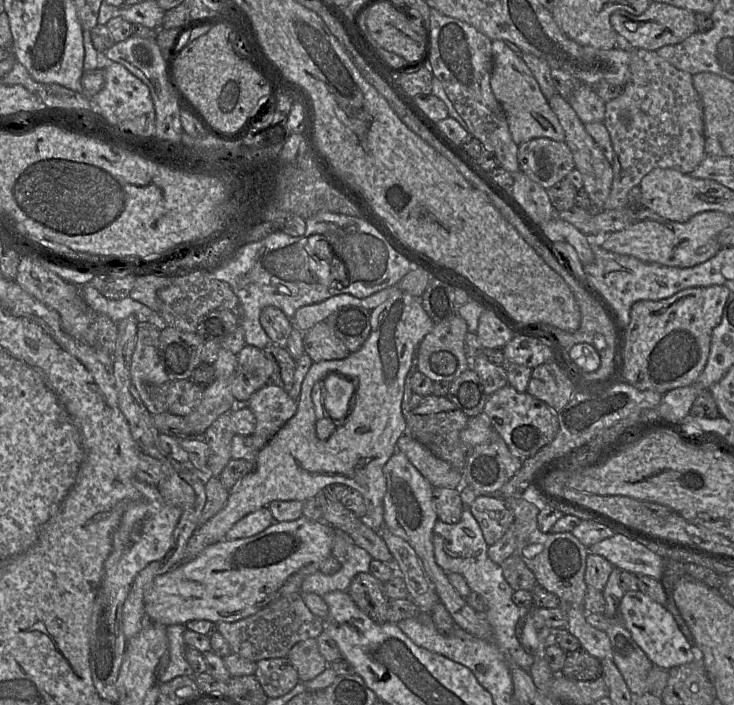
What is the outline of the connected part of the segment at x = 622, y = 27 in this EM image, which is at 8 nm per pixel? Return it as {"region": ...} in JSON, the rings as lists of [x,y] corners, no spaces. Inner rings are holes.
{"region":[[[650,2],[648,9],[638,16],[626,10],[616,10],[610,16],[610,24],[632,48],[648,51],[657,51],[665,45],[681,43],[698,31],[694,12],[662,2]]]}

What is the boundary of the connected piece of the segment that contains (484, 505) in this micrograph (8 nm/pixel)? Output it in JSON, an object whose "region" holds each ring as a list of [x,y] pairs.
{"region":[[[478,495],[469,510],[478,522],[488,546],[496,543],[514,521],[514,512],[506,500],[496,496]]]}

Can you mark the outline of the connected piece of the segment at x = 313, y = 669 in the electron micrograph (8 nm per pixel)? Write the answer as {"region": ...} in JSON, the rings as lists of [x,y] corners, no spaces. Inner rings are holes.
{"region":[[[315,638],[296,643],[287,658],[296,668],[301,682],[310,681],[321,674],[329,665],[321,655]]]}

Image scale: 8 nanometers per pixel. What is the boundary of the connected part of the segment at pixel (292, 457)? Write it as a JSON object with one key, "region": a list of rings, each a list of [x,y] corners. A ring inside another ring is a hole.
{"region":[[[395,292],[370,311],[370,326],[370,334],[358,351],[344,359],[312,364],[302,383],[296,413],[257,452],[254,469],[229,491],[224,508],[194,531],[180,564],[191,561],[207,546],[223,540],[237,521],[272,501],[304,502],[330,484],[344,484],[362,495],[366,505],[365,520],[371,529],[378,532],[385,525],[383,468],[397,450],[399,437],[406,434],[406,420],[401,411],[404,381],[414,353],[434,323],[422,308],[420,298]],[[330,374],[343,375],[354,385],[348,413],[341,420],[333,420],[328,412],[327,417],[318,419],[311,397],[314,385]]]}

